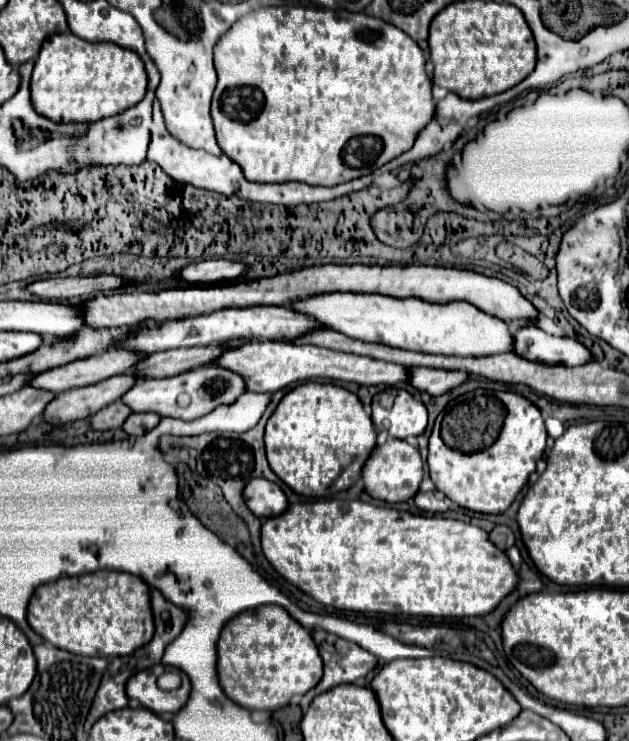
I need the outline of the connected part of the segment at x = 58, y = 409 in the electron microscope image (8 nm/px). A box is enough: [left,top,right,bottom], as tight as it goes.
[43,372,135,424]

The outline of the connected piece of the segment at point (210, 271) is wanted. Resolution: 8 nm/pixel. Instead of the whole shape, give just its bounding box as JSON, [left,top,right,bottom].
[179,258,245,284]

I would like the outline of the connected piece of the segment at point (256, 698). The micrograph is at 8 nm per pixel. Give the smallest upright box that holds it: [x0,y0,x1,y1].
[217,604,323,710]

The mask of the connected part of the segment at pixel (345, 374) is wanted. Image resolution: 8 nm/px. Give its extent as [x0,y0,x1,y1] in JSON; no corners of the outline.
[209,342,407,394]

